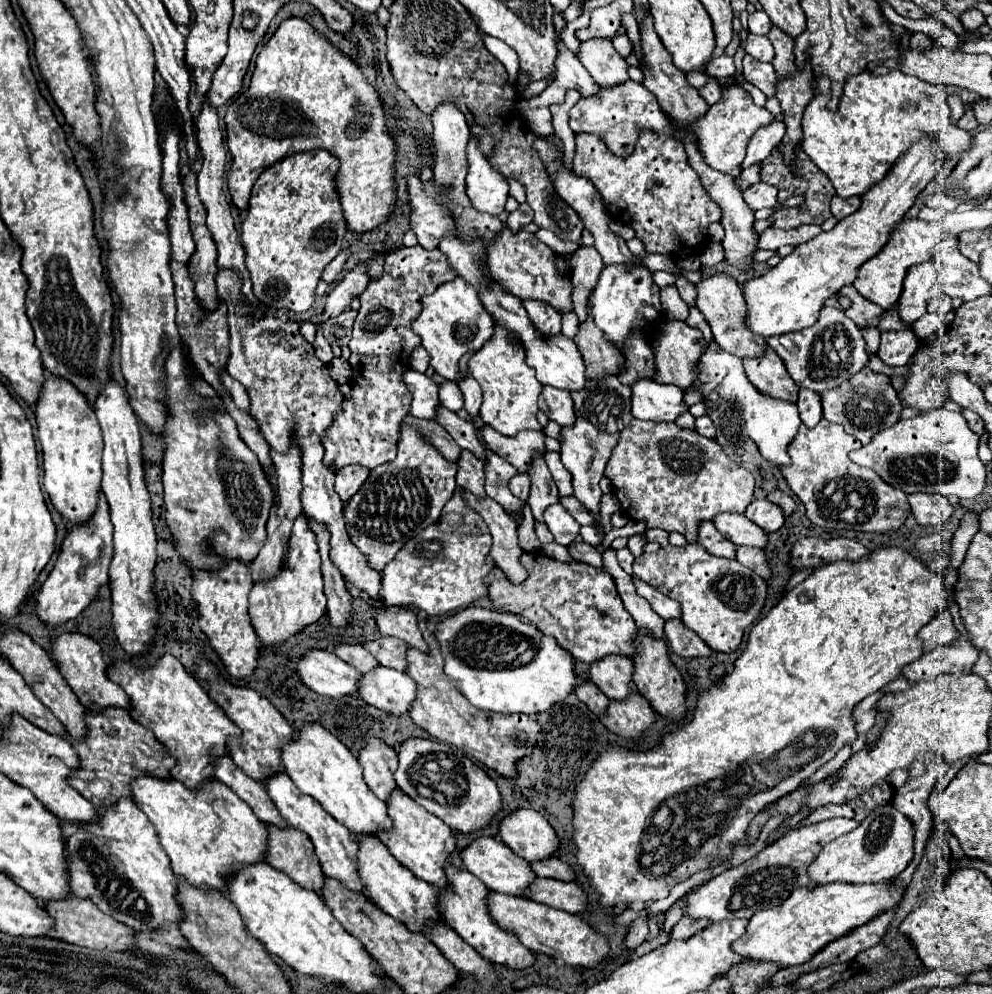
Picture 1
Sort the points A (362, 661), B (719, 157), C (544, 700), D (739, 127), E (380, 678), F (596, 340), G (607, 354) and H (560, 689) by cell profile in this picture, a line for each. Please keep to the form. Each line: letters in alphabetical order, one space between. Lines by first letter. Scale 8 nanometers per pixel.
A
B D
C H
E
F G

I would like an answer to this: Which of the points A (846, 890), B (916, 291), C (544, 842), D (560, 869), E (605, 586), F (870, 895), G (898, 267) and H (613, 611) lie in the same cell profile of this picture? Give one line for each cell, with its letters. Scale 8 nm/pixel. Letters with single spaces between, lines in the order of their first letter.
A F
B
C
D
E H
G

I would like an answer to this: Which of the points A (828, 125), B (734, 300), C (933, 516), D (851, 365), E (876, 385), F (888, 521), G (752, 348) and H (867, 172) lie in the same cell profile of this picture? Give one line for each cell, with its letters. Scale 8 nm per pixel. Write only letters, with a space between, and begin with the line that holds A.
A H
B G
C
D
E
F

